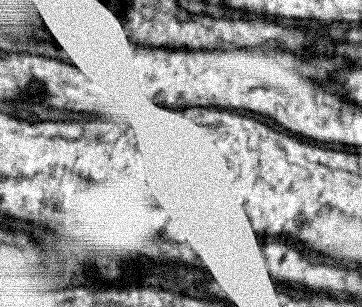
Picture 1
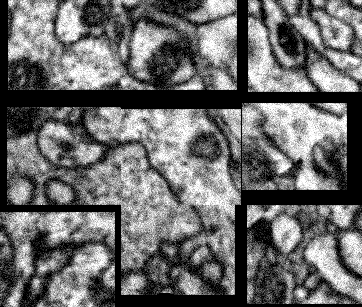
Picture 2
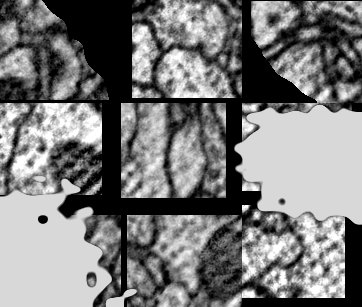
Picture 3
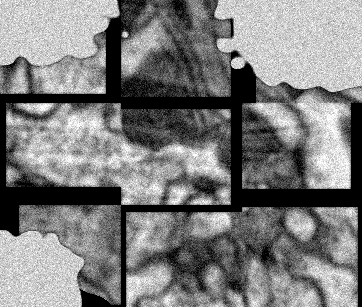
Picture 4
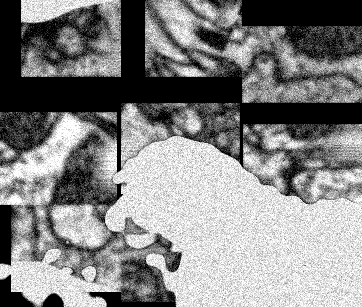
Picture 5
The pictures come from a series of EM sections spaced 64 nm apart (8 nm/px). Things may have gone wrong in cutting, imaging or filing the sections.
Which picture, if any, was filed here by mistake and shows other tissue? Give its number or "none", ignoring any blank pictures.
1

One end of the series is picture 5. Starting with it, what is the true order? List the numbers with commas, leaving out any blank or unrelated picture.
5, 4, 3, 2

